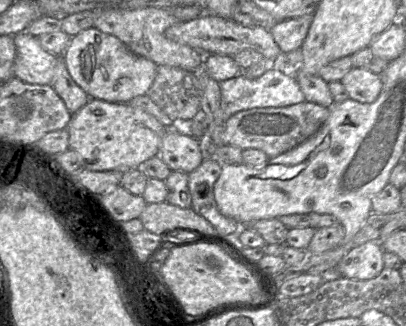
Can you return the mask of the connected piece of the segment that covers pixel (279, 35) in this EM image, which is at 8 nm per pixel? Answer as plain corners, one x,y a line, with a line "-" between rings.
302,16
297,18
278,21
270,32
282,53
289,53
303,44
313,16

